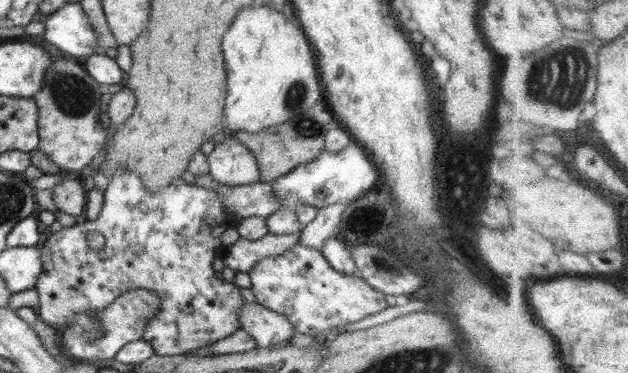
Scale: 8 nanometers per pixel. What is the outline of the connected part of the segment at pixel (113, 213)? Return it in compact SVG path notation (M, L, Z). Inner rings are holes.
M113 171L113 176L108 182L108 187L105 188L104 192L104 203L99 213L99 216L93 221L85 221L83 223L76 223L73 226L65 226L59 229L59 232L53 232L50 238L43 244L41 248L41 260L43 260L43 269L41 274L38 276L37 294L39 295L39 316L43 322L50 324L53 327L60 328L60 326L67 327L69 323L75 321L77 313L93 313L93 311L99 311L107 305L113 303L119 295L133 289L143 288L155 292L159 296L159 305L157 305L157 311L155 315L147 321L145 325L145 332L143 333L143 339L149 342L153 347L154 353L161 356L175 356L187 354L190 350L195 348L203 348L203 346L211 346L211 343L225 338L233 334L237 329L241 328L239 324L239 310L245 305L245 300L239 292L240 287L225 280L217 278L216 270L213 269L213 260L215 257L220 255L220 252L224 249L221 243L221 236L227 228L236 227L241 219L235 218L235 215L223 205L222 196L213 190L212 188L200 187L193 184L188 184L181 178L173 180L173 182L167 187L162 188L158 192L148 192L143 186L143 181L139 175L133 175L131 172ZM89 232L101 232L105 237L105 246L102 250L95 252L90 250L87 245L87 234Z

